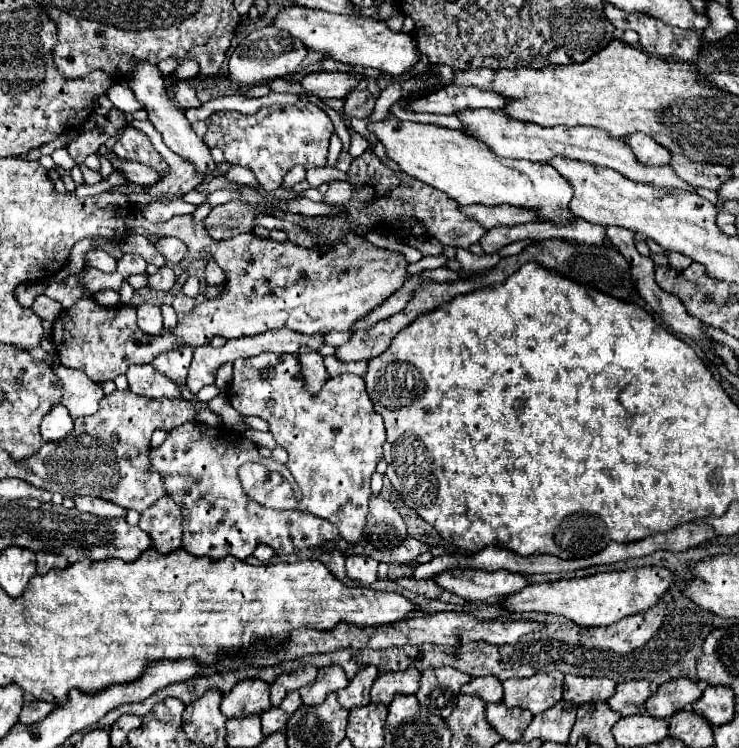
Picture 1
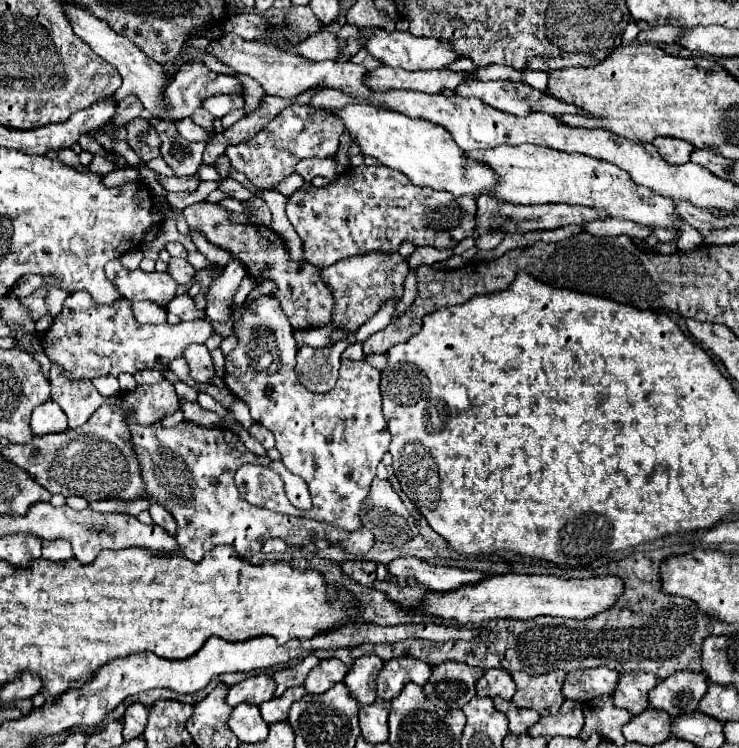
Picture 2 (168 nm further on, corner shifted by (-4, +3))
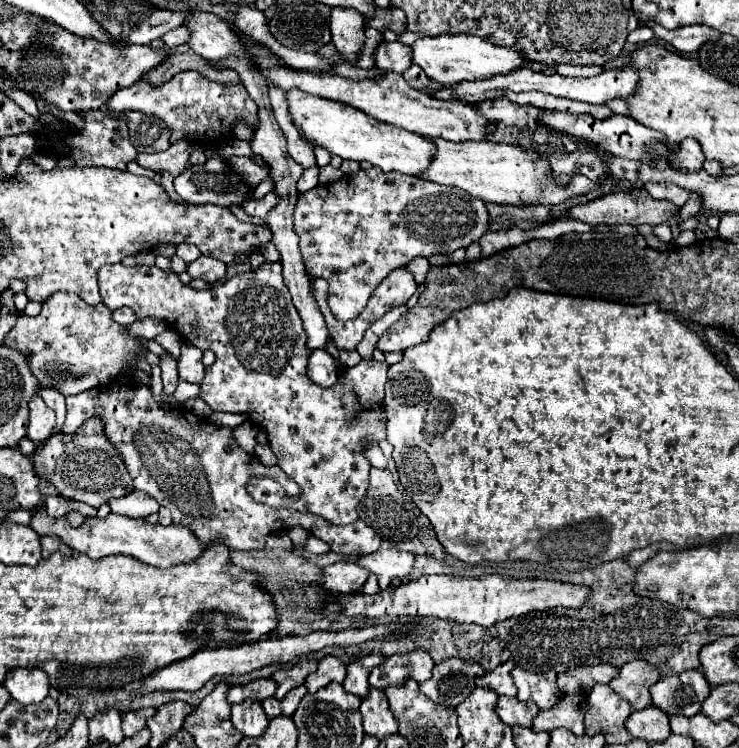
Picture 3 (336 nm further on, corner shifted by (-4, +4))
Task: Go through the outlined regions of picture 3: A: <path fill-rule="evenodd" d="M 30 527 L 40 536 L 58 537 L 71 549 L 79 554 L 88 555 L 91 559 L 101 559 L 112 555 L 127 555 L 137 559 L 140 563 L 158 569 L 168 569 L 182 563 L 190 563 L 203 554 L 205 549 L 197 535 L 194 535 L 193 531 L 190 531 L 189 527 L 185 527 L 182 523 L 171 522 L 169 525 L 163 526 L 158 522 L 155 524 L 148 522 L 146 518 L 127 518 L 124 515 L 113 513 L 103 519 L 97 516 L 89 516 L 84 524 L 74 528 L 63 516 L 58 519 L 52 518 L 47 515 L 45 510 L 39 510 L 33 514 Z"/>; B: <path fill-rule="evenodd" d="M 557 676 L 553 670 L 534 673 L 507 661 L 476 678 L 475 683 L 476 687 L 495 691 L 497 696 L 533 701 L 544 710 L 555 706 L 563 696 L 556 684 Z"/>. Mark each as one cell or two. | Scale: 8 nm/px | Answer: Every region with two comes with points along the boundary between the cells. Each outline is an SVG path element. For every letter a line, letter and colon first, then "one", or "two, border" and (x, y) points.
A: one
B: two, border (515, 667), (510, 671), (510, 676), (516, 690), (516, 696)

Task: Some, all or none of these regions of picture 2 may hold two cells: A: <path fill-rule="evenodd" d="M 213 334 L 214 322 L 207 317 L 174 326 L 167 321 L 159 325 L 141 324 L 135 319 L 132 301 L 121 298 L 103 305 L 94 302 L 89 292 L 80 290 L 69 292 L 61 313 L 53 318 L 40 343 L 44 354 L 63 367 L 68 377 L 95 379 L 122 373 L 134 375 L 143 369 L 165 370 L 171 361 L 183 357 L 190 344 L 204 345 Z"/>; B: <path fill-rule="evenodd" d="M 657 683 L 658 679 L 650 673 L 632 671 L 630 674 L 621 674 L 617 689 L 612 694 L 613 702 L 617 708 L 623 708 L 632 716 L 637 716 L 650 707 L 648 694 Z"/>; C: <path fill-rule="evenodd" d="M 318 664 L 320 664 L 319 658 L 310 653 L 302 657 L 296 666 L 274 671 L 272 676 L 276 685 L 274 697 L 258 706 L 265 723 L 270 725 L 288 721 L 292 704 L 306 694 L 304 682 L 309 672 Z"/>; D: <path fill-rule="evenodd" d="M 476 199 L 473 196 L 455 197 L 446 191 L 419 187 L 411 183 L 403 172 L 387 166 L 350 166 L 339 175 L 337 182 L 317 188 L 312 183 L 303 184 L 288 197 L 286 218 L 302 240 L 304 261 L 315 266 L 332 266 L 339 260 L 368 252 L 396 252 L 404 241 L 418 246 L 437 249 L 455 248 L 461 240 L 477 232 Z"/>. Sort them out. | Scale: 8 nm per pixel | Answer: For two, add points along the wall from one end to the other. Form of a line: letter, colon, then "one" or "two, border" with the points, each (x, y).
A: one
B: one
C: two, border (303, 685), (291, 686), (280, 695), (274, 697)
D: one

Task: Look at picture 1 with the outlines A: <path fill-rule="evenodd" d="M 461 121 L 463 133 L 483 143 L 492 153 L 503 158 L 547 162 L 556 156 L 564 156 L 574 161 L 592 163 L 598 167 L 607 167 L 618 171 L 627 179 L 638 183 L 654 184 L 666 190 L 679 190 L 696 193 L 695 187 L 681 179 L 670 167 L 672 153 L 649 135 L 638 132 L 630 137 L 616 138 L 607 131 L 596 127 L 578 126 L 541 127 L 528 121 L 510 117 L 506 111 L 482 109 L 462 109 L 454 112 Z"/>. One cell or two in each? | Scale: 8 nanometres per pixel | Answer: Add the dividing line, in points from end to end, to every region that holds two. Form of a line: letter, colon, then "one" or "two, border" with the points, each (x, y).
A: two, border (624, 138), (623, 140), (640, 162), (647, 165), (669, 165)

